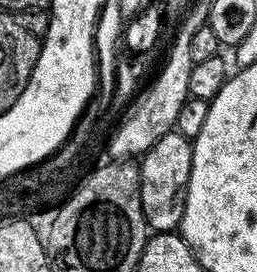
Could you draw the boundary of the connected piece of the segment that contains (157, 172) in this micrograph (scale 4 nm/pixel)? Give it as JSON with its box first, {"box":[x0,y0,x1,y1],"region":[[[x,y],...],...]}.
{"box":[138,131,193,233],"region":[[[170,131],[157,141],[149,150],[141,156],[138,164],[140,173],[140,201],[143,206],[146,224],[152,232],[171,233],[178,228],[179,222],[183,220],[185,213],[185,197],[189,185],[189,173],[193,169],[192,140],[185,138],[180,131]]]}

